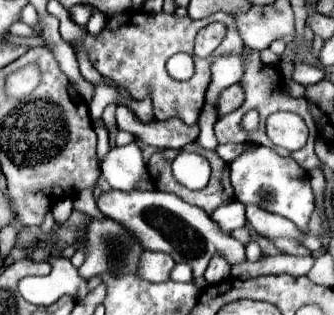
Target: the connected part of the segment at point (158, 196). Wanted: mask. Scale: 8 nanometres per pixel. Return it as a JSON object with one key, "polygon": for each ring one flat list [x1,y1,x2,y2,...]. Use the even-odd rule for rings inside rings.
{"polygon":[[109,190,103,192,97,198,99,210,115,220,117,224,121,224,127,232,133,234,133,238,147,250,161,250,161,252,169,252,173,256,175,262,187,262,193,268,193,284,203,290,207,288,207,284,201,284,205,266,209,262,209,258,213,256,213,252,221,252,229,264,235,262,243,262,245,258,245,246,241,242,237,242,235,238,223,234,205,214,205,210,191,206,187,202,183,202,179,196,175,194,167,194,167,192,159,192,159,190,151,190,151,192,141,192,141,190]]}

